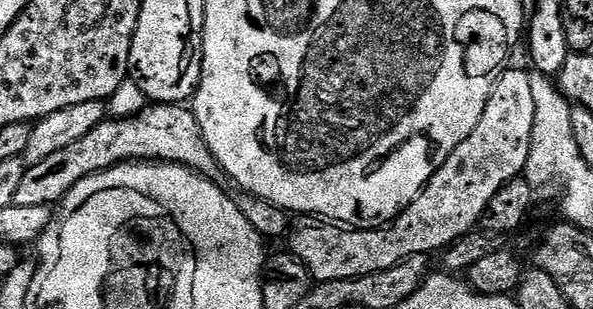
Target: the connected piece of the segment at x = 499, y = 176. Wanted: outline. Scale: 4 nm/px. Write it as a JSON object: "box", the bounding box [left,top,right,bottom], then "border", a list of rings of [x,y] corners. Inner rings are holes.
{"box":[289,69,535,282],"border":[[[526,69],[506,70],[491,85],[489,100],[477,128],[457,144],[445,164],[437,168],[425,188],[396,218],[374,228],[348,228],[316,215],[298,217],[289,234],[289,250],[306,266],[315,282],[360,278],[393,268],[393,264],[414,254],[429,256],[433,250],[442,252],[452,242],[472,233],[478,222],[480,225],[484,221],[489,200],[493,200],[497,188],[526,171],[533,136],[535,113],[531,75]]]}

